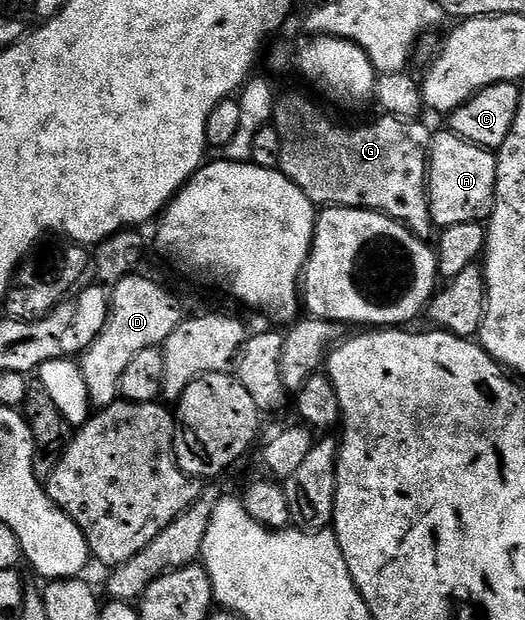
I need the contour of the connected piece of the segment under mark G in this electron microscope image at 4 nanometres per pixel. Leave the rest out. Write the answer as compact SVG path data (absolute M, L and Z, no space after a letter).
M283 97L278 98L273 124L275 130L281 135L281 163L279 164L279 172L286 175L290 181L297 183L297 187L301 187L301 191L305 191L305 195L315 204L316 207L338 207L341 209L371 209L374 213L384 213L387 217L392 217L395 221L399 221L410 231L416 233L418 237L430 238L431 229L433 230L433 222L431 220L431 199L427 195L427 166L429 164L429 150L431 148L432 130L427 130L422 125L422 120L403 121L399 117L380 116L380 121L371 121L368 125L355 125L350 129L347 125L338 125L335 121L330 121L313 102L307 97Z

